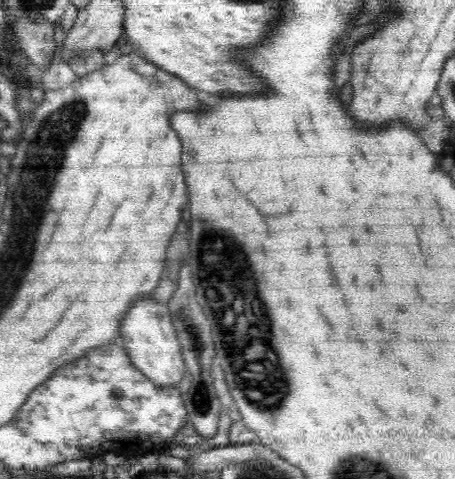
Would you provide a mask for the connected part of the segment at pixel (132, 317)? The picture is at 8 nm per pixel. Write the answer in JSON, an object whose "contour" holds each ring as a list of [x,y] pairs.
{"contour":[[[146,295],[142,296],[126,312],[126,316],[124,316],[122,324],[120,324],[120,334],[123,338],[125,351],[132,364],[140,369],[140,372],[148,380],[151,380],[159,388],[179,386],[187,368],[183,361],[181,346],[169,315],[167,303],[156,302]]]}

